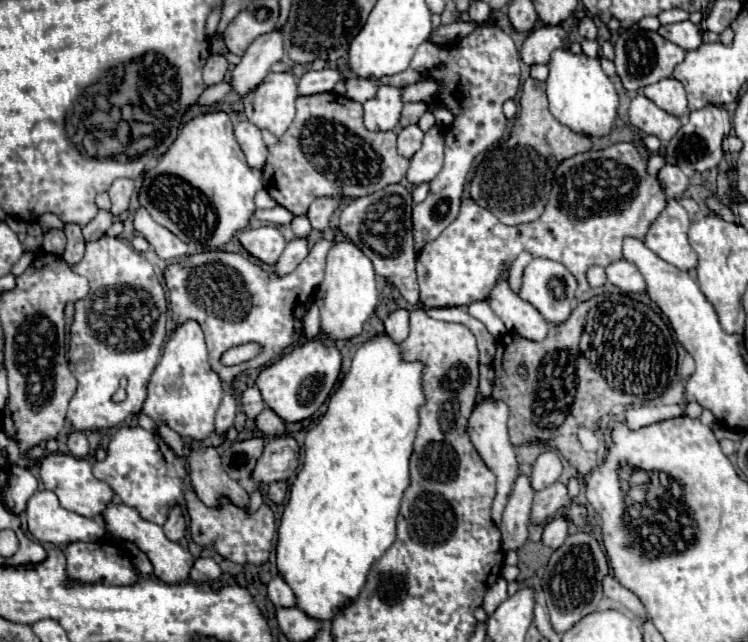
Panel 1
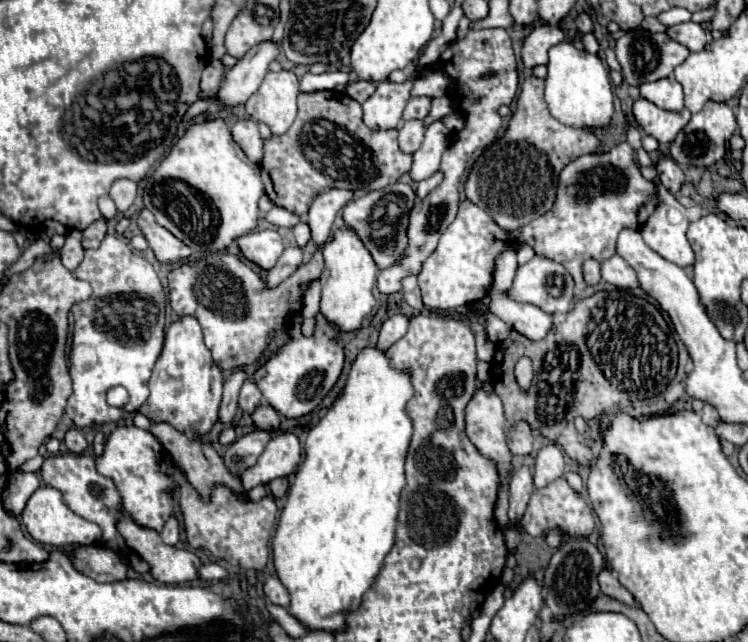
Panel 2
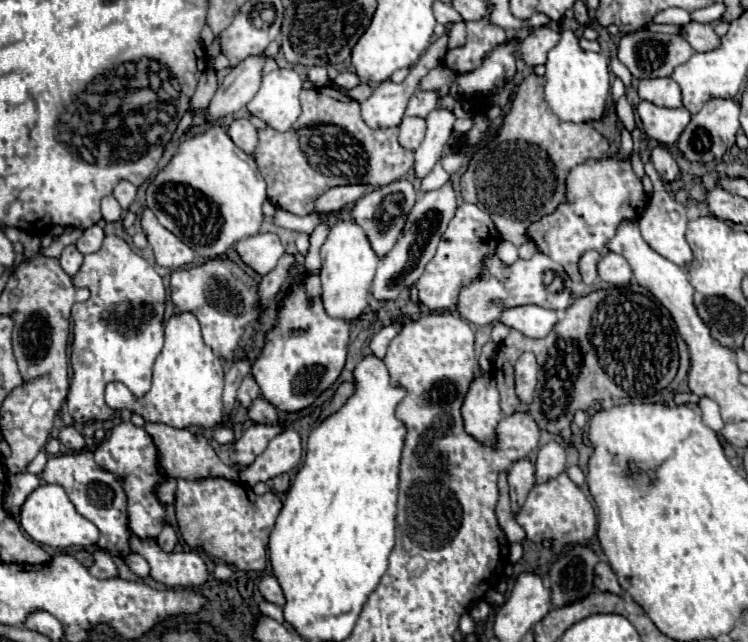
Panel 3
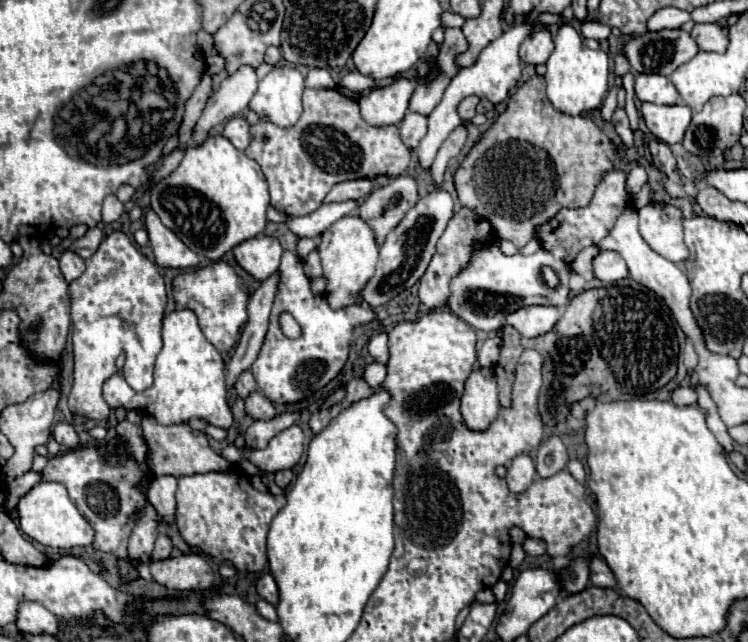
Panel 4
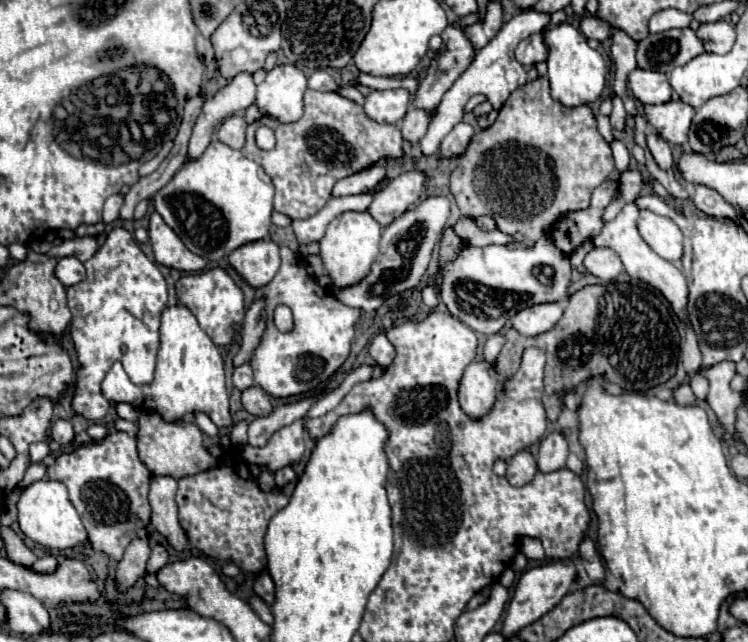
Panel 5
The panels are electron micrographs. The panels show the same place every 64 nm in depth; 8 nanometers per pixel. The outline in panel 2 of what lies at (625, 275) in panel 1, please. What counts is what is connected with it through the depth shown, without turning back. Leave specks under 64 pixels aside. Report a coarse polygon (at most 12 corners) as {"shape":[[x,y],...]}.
{"shape":[[618,254],[600,266],[602,280],[616,288],[638,286],[634,268]]}

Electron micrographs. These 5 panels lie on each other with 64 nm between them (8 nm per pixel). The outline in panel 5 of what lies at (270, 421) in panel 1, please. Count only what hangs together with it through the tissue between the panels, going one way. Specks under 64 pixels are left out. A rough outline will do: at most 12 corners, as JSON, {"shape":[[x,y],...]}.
{"shape":[[260,386],[242,390],[242,404],[254,416],[272,412],[270,396]]}

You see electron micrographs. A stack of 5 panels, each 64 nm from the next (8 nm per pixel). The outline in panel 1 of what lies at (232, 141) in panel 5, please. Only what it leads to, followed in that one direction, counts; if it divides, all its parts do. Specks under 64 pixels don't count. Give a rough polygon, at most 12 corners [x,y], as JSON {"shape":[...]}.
{"shape":[[252,122],[234,126],[234,136],[252,168],[262,168],[268,148]]}

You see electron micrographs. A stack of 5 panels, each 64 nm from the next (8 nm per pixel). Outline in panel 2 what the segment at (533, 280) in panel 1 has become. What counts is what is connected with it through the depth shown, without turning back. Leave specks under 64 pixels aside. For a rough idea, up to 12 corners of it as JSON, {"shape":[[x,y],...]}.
{"shape":[[544,256],[516,268],[508,296],[566,314],[574,280]]}

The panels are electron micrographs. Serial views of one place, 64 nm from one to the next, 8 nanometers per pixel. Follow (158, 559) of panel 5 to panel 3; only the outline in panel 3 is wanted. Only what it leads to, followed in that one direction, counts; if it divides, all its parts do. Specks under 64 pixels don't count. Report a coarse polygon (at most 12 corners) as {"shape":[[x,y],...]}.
{"shape":[[164,526],[158,546],[172,552],[178,538],[172,526]]}

